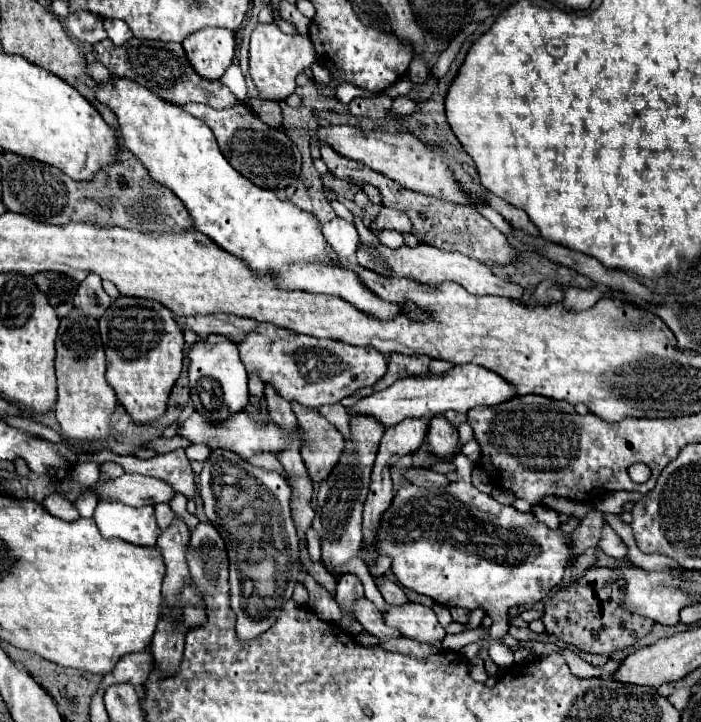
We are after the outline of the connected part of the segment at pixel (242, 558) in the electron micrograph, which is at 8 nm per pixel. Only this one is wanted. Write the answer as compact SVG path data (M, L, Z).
M211 449L209 459L203 463L199 473L199 497L205 507L207 519L219 529L227 555L229 555L229 601L231 609L237 615L237 639L251 641L265 633L279 617L283 603L287 603L293 595L293 587L301 575L299 555L297 555L297 531L293 527L289 515L289 499L291 487L287 479L277 471L267 471L261 467L243 461L237 453L227 449Z

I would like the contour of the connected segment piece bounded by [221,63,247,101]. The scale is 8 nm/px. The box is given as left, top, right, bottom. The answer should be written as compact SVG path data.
M233 63L233 65L225 71L225 75L221 77L221 83L227 85L227 87L235 93L235 97L239 97L241 101L247 99L247 93L245 93L245 79L243 79L241 69L239 69L237 63Z

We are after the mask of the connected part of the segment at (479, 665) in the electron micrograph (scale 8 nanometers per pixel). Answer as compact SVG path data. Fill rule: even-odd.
M475 657L475 659L471 659L469 661L469 671L471 671L471 677L475 679L475 681L485 681L487 679L487 673L485 673L485 669L483 669L483 659L481 657Z

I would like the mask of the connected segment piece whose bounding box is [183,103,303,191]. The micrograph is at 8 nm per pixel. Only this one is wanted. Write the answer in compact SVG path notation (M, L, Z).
M187 103L187 105L183 105L183 111L201 119L215 133L221 153L227 157L227 161L241 175L251 179L255 185L279 191L279 189L285 189L287 185L293 185L295 179L299 177L303 161L301 161L301 151L297 149L297 145L285 135L283 129L265 125L257 115L251 113L251 109L237 105L231 109L217 111L209 105Z

